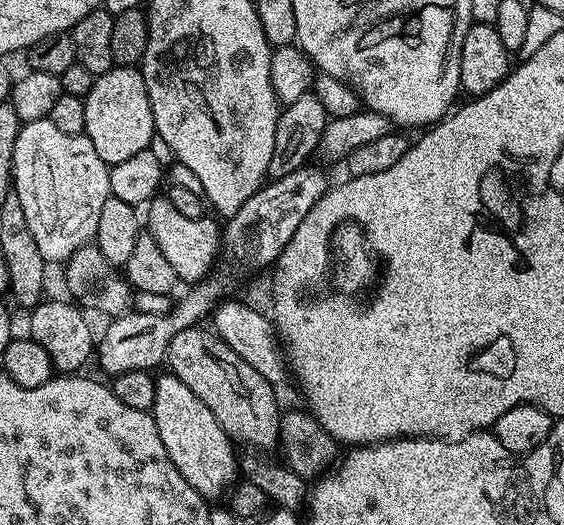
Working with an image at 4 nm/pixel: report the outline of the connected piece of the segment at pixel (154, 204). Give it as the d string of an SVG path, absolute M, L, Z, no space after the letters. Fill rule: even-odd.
M156 195L146 205L145 228L151 233L157 246L165 254L165 259L173 266L173 274L184 285L194 286L208 275L207 272L215 264L215 255L221 252L221 224L218 219L210 220L206 215L201 218L185 218L166 195Z

